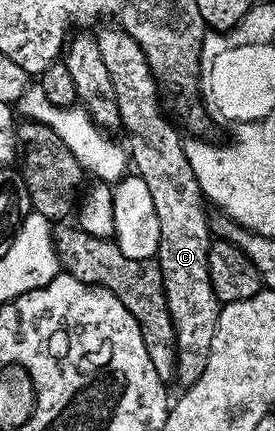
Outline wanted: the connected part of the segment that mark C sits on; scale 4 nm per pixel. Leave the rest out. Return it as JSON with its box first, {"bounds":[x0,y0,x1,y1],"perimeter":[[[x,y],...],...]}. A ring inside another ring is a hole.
{"bounds":[96,25,220,388],"perimeter":[[[106,25],[96,31],[100,57],[104,57],[104,65],[108,69],[108,77],[112,81],[112,89],[116,89],[116,105],[120,113],[121,130],[126,130],[125,146],[128,148],[128,159],[133,170],[148,184],[148,190],[156,208],[156,218],[160,221],[160,245],[156,262],[162,280],[164,293],[168,301],[168,313],[174,326],[174,344],[176,345],[176,361],[174,373],[177,382],[188,388],[200,381],[200,373],[208,366],[208,353],[212,353],[212,337],[216,337],[218,312],[220,304],[212,289],[212,277],[208,277],[208,249],[212,242],[210,230],[211,216],[206,215],[207,202],[204,200],[200,185],[196,181],[196,173],[192,173],[192,165],[186,156],[186,143],[178,136],[178,131],[166,120],[166,115],[158,105],[159,86],[156,84],[152,69],[146,60],[146,54],[136,45],[134,38],[117,25]]]}

